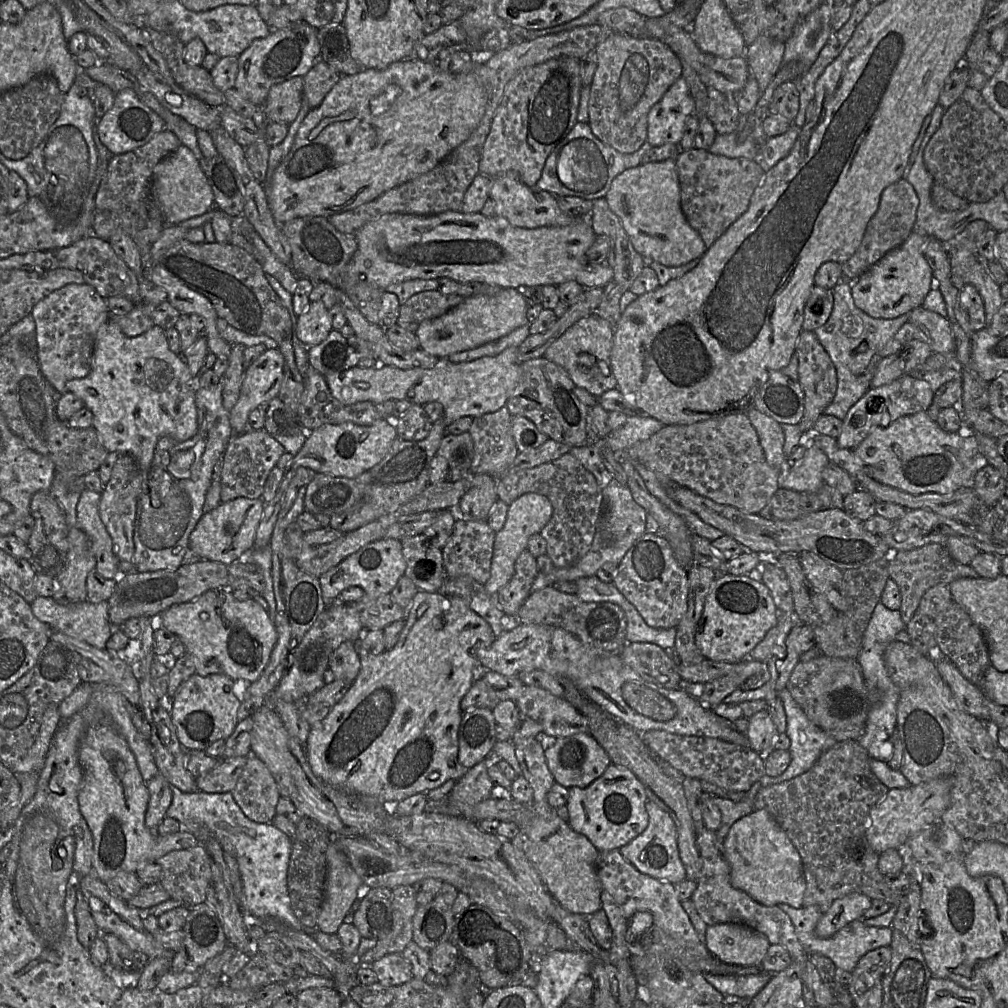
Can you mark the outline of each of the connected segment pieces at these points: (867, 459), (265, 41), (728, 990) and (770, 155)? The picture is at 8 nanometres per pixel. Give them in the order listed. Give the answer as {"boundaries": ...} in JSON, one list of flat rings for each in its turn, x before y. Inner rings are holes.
{"boundaries":[[[927,412,900,417,887,427,874,428,853,450,866,465,870,478,913,495,948,494,972,486,982,463,973,432,945,432]],[[301,22,291,28,272,30,267,37,255,39,238,56,238,73,233,88,256,106,263,106,271,86,295,76,303,77,319,58,316,28]],[[765,971,756,975,713,975,704,974,705,979,727,999,749,1000,758,994,771,978]],[[792,124,790,129,784,134,766,140,756,158,756,162,760,164,763,170,769,170,790,153,799,136,800,130,801,127]]]}

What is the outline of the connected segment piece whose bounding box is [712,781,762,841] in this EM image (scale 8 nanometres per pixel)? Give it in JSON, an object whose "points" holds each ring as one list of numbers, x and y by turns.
{"points":[[756,781,746,792,745,797,740,802,731,799,713,797,712,801,721,811,721,825,717,830,717,836,724,841,732,825,740,818,750,814,754,810,754,800,762,788,759,781]]}

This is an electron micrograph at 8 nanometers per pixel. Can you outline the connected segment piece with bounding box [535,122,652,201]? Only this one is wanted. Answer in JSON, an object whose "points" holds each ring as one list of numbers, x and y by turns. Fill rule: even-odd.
{"points":[[577,122,546,159,542,175,535,185,555,197,577,196,596,200,606,196,613,179,623,171,641,164,643,155,652,148,647,141,634,153,620,153,600,141,588,123]]}

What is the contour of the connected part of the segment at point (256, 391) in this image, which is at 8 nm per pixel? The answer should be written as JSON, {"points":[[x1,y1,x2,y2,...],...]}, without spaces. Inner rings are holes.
{"points":[[276,348,267,349,246,369,238,401,229,412,233,436,247,430,248,418,253,410,278,397,283,365,283,355]]}

